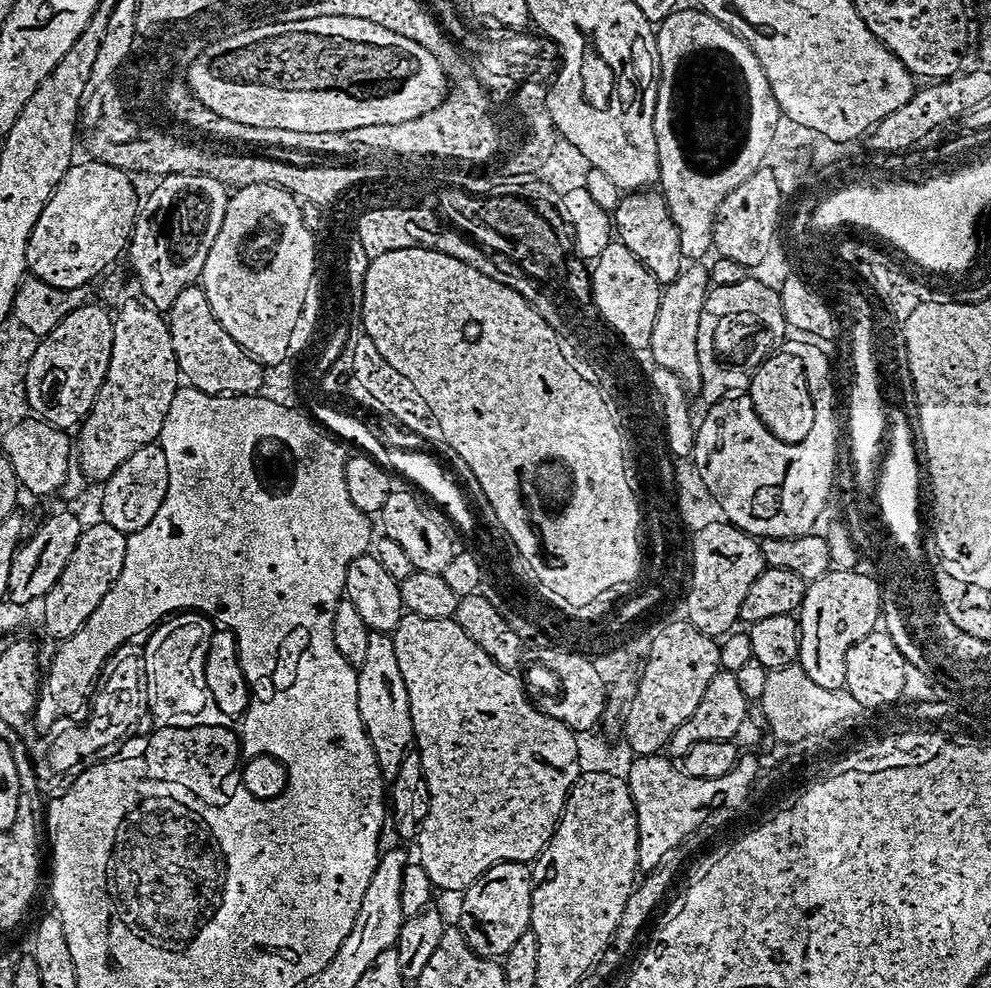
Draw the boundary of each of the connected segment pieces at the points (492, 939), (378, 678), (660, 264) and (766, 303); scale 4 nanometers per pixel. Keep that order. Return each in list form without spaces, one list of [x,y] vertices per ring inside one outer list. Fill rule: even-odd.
[[[503,860],[486,870],[470,887],[464,889],[464,909],[460,912],[458,927],[464,933],[464,941],[480,956],[502,958],[530,931],[532,922],[532,886],[534,872],[527,863],[519,860]]]
[[[372,631],[366,662],[362,662],[356,677],[358,710],[362,714],[364,729],[374,746],[380,775],[385,781],[391,782],[396,779],[404,756],[414,744],[406,682],[402,682],[402,670],[398,670],[398,658],[394,658],[394,642],[391,635]]]
[[[632,190],[621,195],[620,205],[614,213],[614,232],[619,243],[626,245],[650,270],[650,274],[662,286],[674,282],[682,270],[682,257],[678,230],[672,221],[668,203],[656,190]]]
[[[747,278],[734,285],[718,285],[709,291],[702,318],[698,322],[698,366],[701,370],[699,395],[704,396],[705,405],[711,406],[720,400],[740,394],[747,389],[756,367],[783,345],[786,339],[786,323],[783,316],[780,293],[775,287],[760,280]]]

